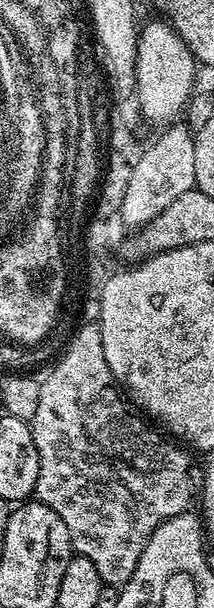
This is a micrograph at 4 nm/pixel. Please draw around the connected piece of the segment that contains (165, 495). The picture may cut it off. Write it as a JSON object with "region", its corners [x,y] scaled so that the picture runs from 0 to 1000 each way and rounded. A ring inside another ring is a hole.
{"region":[[[463,533],[393,535],[341,551],[262,602],[196,620],[178,676],[159,676],[140,694],[159,735],[178,735],[164,822],[234,834],[234,840],[308,860],[341,905],[439,926],[458,946],[505,965],[556,965],[598,957],[701,880],[757,859],[864,842],[897,824],[902,747],[757,715],[752,707],[696,697],[668,684],[598,679],[584,655],[570,646],[561,655],[556,645],[514,597],[495,597],[495,577],[477,577]]]}

